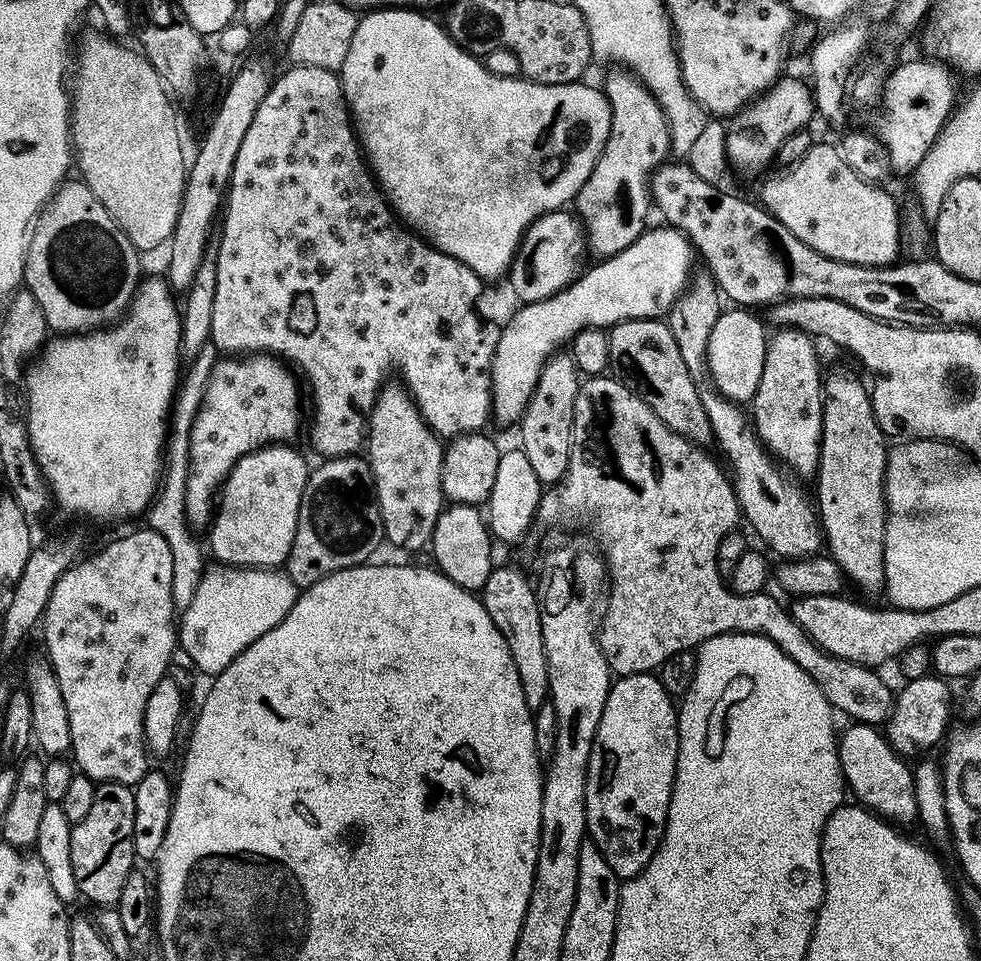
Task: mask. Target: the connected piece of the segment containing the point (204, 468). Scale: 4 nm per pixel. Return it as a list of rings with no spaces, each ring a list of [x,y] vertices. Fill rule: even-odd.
[[[232,354],[227,358],[217,359],[216,364],[212,367],[211,374],[208,375],[208,381],[204,387],[202,400],[198,406],[198,412],[194,422],[188,431],[188,477],[186,478],[186,522],[189,528],[193,530],[207,529],[214,519],[214,501],[218,496],[218,489],[223,485],[227,475],[246,455],[255,453],[265,446],[276,446],[279,440],[292,440],[296,436],[296,431],[300,428],[300,388],[296,385],[298,376],[295,371],[283,359],[277,358],[271,354]]]

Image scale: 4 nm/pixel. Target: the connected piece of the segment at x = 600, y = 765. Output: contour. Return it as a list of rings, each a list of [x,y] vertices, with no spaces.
[[[639,672],[633,676],[619,677],[609,687],[606,706],[596,727],[596,737],[592,740],[588,759],[584,795],[588,823],[586,832],[618,878],[636,876],[656,853],[656,847],[664,838],[672,783],[676,777],[676,755],[680,745],[680,735],[676,729],[678,708],[674,700],[672,704],[667,690],[654,677],[655,675]]]

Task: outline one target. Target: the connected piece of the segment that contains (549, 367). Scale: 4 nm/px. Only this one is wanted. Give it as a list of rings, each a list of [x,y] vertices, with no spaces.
[[[549,355],[548,361],[542,366],[538,382],[528,399],[528,405],[522,409],[520,415],[520,441],[518,447],[526,454],[534,474],[541,486],[556,486],[568,475],[568,463],[572,453],[572,427],[574,426],[574,398],[578,394],[582,383],[581,373],[576,370],[576,363],[571,355]]]

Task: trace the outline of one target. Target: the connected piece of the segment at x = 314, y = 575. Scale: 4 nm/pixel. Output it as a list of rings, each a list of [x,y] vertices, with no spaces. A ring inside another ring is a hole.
[[[363,455],[333,456],[319,461],[321,464],[311,469],[302,494],[298,510],[298,526],[290,554],[286,561],[289,578],[295,582],[297,589],[312,587],[331,572],[340,572],[343,568],[354,568],[373,559],[372,551],[382,544],[382,532],[378,519],[378,509],[373,503],[372,467]]]

